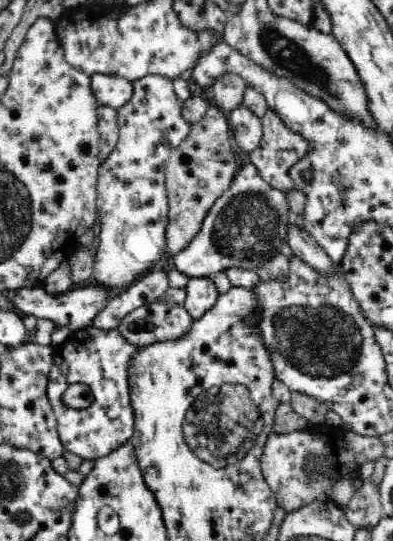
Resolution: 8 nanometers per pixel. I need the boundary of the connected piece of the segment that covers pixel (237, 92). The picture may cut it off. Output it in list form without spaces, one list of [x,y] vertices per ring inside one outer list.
[[[226,73],[211,86],[212,98],[220,106],[220,110],[228,116],[233,110],[243,105],[243,94],[246,90],[244,79],[238,74]]]

